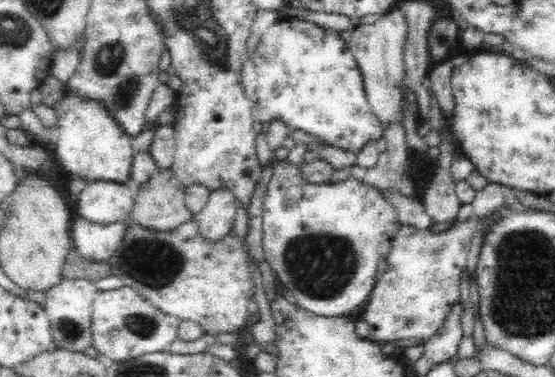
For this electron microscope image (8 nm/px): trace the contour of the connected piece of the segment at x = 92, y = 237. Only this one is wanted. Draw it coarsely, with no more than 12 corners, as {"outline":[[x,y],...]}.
{"outline":[[77,217],[73,248],[86,260],[107,261],[129,221],[96,224]]}

